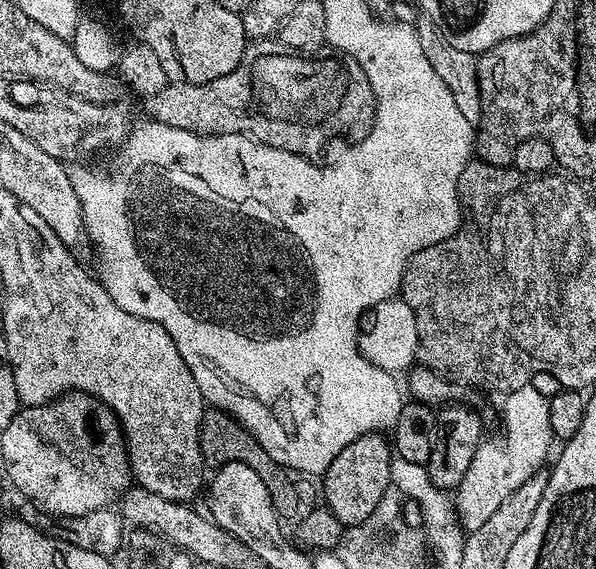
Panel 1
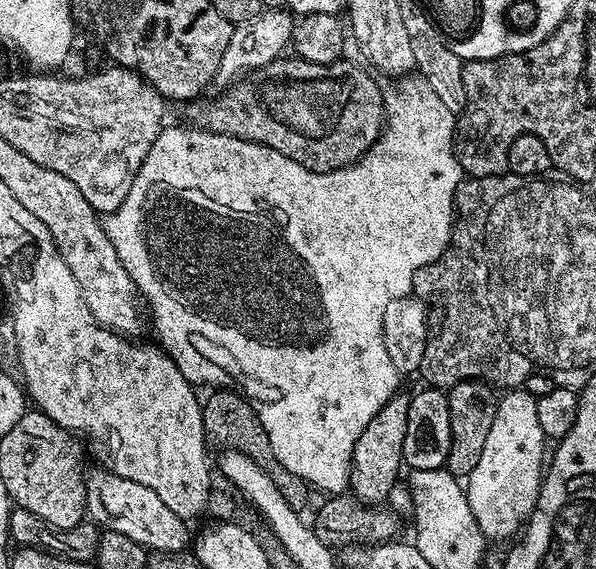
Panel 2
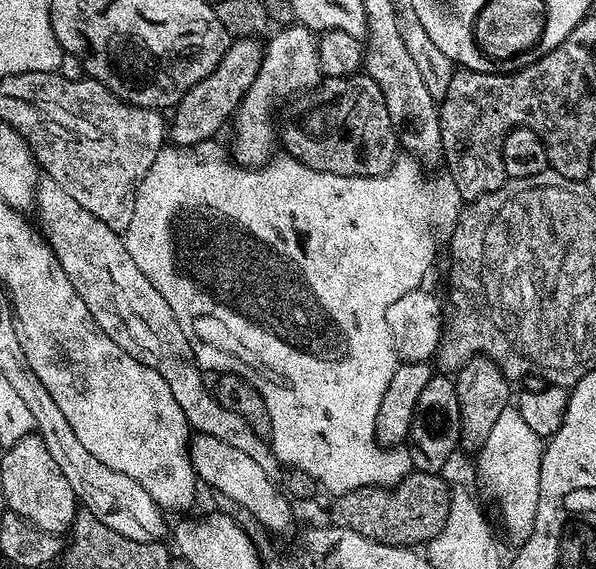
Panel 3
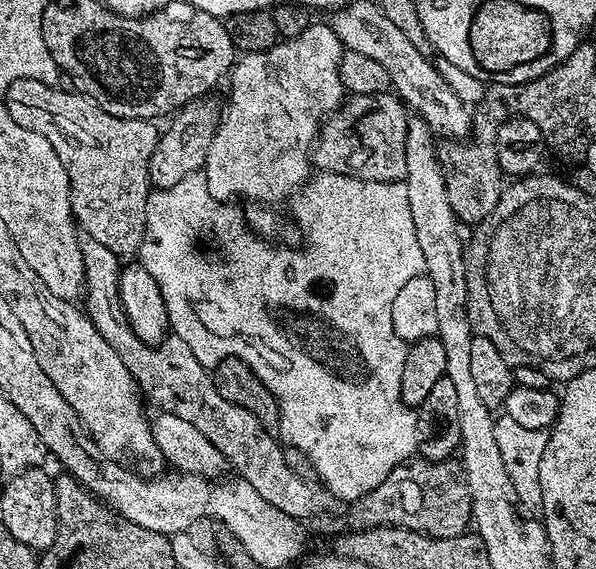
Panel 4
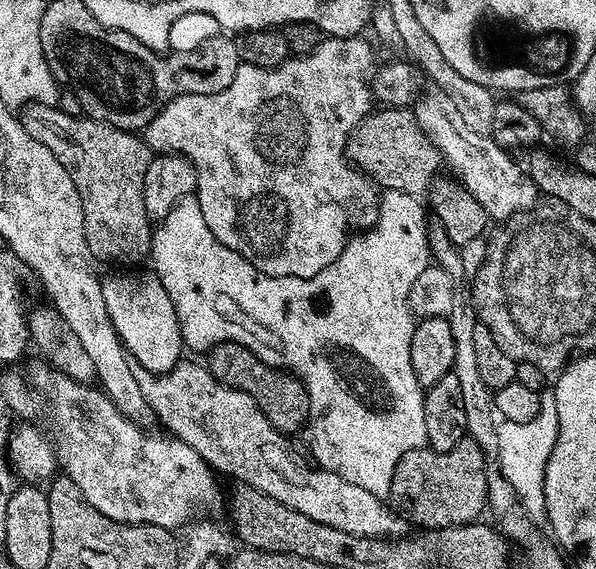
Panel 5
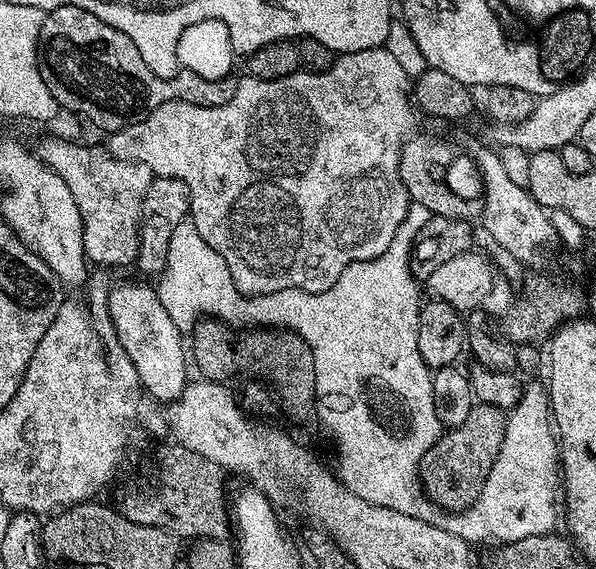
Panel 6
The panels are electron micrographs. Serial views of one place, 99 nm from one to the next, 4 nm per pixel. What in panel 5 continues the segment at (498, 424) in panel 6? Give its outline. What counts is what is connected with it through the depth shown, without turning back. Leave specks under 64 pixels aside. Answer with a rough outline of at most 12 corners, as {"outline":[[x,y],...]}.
{"outline":[[478,442],[419,449],[390,500],[424,530],[477,523],[489,461]]}

